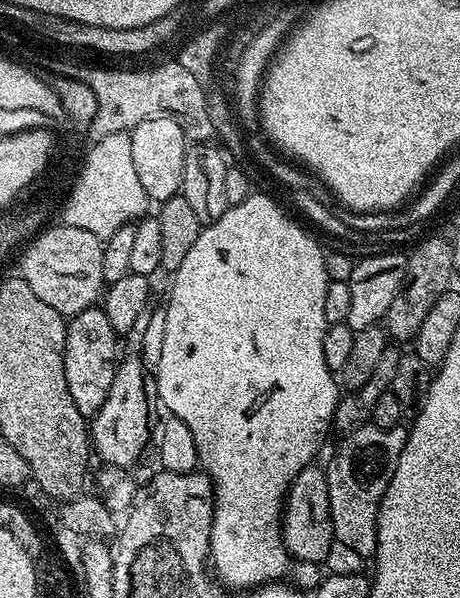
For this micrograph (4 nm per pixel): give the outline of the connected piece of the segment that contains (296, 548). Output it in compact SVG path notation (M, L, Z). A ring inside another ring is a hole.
M316 465L305 467L288 488L282 512L282 538L289 555L301 563L323 564L323 559L331 553L332 547L334 548L328 477L321 468L319 471Z

